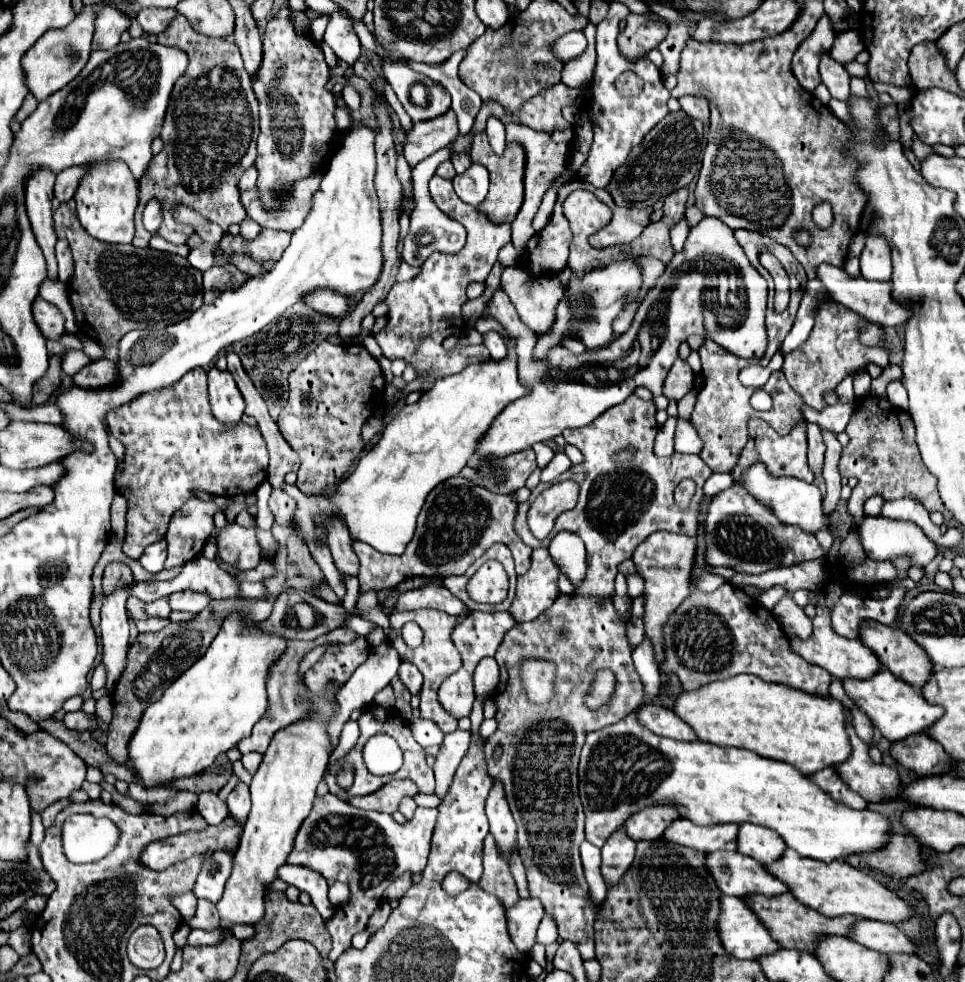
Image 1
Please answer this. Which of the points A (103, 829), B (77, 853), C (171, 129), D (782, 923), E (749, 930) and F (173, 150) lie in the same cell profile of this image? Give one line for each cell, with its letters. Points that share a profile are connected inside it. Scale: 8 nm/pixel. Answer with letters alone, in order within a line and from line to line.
A B
C F
D
E

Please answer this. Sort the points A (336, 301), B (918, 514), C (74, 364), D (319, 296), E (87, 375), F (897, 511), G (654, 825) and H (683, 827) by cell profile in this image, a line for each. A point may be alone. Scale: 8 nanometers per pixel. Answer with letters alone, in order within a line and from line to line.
A D
B F
C
E
G
H

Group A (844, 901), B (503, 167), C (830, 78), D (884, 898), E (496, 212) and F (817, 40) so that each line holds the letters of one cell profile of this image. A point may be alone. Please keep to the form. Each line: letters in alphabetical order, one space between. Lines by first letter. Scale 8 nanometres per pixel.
A D
B E
C
F

